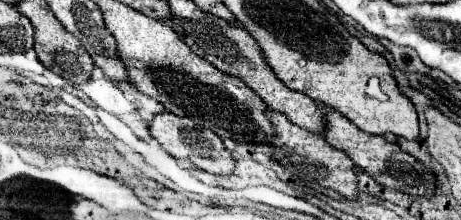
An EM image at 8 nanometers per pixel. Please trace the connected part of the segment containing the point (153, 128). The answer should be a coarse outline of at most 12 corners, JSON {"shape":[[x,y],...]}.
{"shape":[[160,112],[148,130],[174,158],[212,174],[234,160],[212,130]]}

